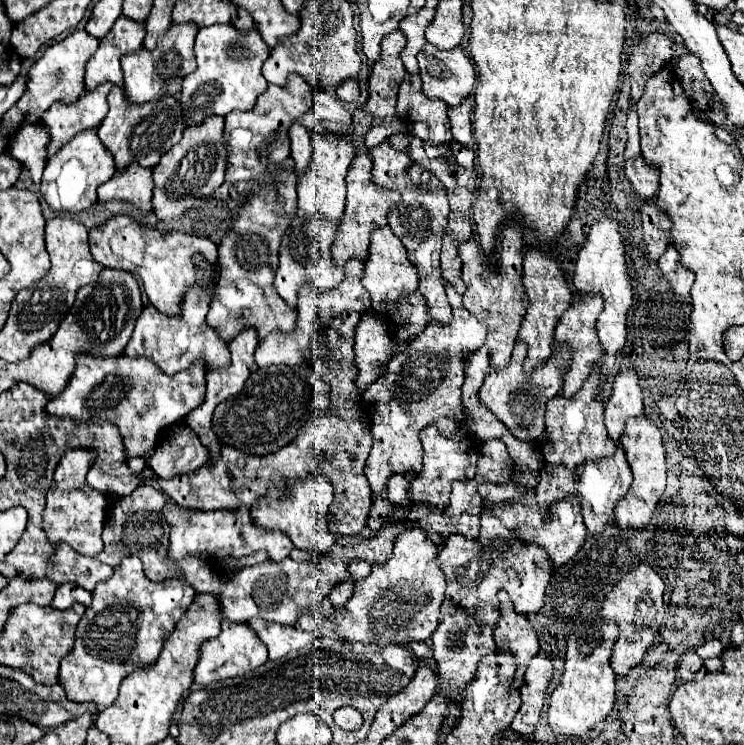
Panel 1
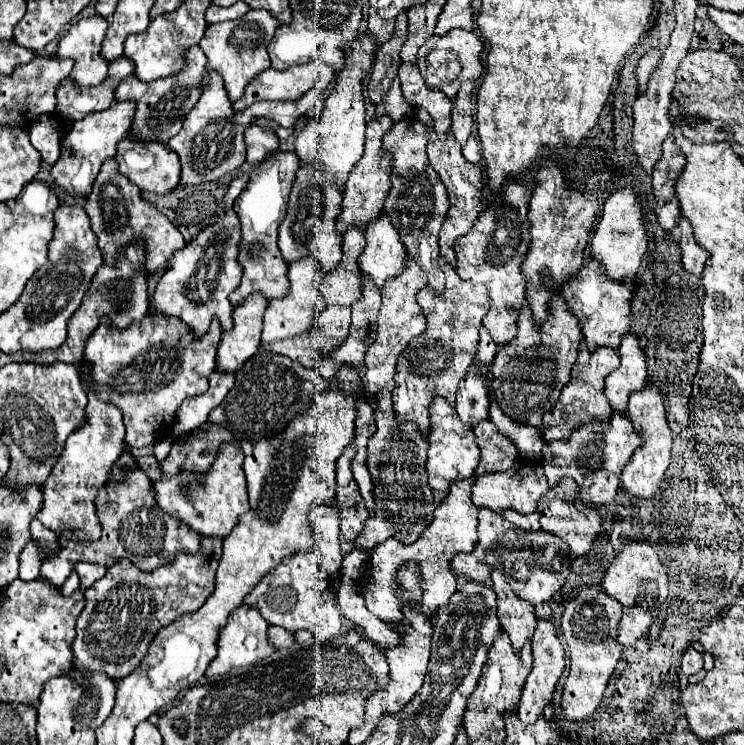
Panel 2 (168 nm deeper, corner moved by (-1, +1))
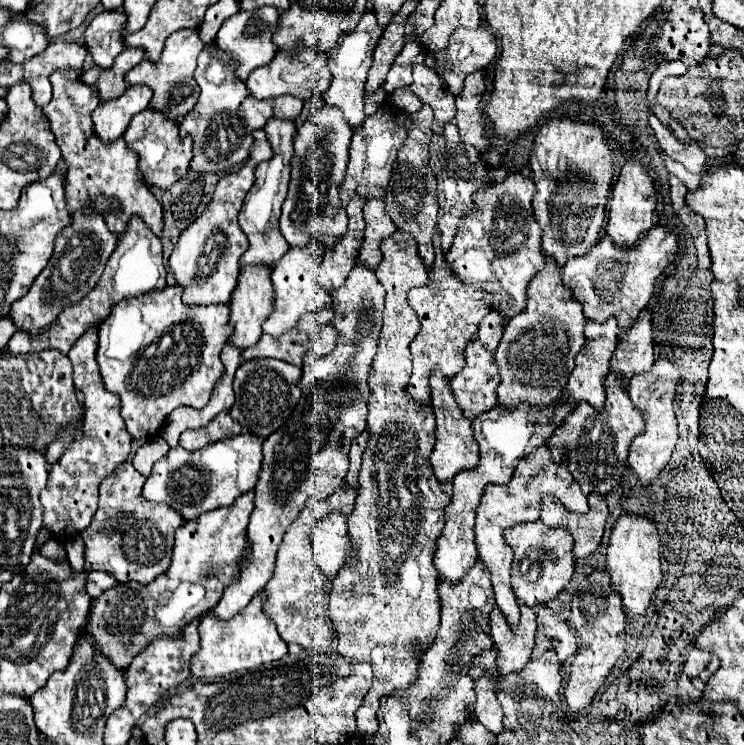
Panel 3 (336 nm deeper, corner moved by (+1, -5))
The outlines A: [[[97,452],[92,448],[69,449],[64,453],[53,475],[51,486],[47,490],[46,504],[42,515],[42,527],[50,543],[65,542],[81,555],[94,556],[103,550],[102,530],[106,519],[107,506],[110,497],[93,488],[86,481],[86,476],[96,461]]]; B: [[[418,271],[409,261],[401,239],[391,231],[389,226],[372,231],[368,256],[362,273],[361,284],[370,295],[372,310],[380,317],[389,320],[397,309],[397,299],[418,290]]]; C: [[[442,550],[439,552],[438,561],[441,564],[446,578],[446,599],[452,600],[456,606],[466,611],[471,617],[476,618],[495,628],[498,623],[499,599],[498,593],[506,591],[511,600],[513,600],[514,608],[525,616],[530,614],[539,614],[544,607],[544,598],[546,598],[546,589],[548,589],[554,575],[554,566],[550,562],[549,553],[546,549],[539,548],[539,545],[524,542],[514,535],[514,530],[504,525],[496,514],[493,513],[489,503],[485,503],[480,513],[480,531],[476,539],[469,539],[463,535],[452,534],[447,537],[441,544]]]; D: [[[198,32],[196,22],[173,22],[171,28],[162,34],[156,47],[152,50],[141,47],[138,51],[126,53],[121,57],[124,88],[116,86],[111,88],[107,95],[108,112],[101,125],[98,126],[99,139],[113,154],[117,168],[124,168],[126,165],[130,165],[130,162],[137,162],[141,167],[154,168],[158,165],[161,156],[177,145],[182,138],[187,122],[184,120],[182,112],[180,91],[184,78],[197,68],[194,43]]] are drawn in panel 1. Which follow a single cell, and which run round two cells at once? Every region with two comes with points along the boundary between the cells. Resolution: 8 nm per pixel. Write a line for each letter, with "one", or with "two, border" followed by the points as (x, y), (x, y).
A: one
B: one
C: one
D: two, border (124, 88), (126, 98), (134, 103), (142, 103), (167, 95), (179, 94)

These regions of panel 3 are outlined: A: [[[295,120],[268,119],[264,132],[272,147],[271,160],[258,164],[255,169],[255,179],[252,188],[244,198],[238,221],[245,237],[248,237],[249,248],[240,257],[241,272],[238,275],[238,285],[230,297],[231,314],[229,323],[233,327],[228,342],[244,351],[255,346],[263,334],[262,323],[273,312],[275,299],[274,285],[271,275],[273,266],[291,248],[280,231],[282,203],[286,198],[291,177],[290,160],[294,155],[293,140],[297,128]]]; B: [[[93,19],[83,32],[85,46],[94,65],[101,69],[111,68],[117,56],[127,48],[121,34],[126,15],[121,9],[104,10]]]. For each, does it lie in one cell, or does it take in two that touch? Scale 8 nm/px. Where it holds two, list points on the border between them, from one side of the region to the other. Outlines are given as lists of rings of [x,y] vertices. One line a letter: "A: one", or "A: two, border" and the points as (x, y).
A: two, border (241, 267), (246, 264), (262, 264), (271, 269)
B: one

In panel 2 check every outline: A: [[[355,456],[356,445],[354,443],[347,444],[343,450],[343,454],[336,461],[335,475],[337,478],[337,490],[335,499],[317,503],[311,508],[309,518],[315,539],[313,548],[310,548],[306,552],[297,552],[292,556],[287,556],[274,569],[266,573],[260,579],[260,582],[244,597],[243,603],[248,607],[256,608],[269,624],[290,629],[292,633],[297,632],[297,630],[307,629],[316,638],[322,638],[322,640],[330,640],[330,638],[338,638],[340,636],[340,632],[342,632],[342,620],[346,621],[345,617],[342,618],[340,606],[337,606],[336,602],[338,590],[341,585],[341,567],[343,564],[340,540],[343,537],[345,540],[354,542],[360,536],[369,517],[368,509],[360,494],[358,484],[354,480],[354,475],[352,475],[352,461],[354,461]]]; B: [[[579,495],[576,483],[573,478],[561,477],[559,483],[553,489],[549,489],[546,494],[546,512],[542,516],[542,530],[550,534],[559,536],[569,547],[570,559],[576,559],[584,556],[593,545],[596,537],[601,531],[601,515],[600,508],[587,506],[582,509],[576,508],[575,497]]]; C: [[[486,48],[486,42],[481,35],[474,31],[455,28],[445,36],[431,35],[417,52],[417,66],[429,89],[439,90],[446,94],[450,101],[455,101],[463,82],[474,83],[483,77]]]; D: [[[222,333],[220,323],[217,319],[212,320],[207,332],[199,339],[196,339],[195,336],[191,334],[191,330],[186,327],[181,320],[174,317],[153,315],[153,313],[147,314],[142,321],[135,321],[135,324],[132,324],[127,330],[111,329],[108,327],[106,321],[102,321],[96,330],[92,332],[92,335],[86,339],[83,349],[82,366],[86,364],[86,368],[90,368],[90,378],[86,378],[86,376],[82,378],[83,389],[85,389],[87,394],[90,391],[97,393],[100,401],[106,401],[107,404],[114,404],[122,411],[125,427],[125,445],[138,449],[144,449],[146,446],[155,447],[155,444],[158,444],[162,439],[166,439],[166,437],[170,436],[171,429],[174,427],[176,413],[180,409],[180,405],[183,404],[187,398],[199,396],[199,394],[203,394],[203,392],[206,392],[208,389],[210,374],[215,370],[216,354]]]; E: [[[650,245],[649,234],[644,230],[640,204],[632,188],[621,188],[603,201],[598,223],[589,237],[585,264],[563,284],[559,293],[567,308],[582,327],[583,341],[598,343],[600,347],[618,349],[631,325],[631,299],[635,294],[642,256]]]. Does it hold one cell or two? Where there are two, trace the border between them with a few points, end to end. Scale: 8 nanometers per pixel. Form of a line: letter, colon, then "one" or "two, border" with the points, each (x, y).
A: two, border (335, 499), (339, 514), (338, 526), (341, 537)
B: one
C: one
D: one
E: two, border (587, 258), (593, 259), (609, 280), (630, 278), (635, 282)

